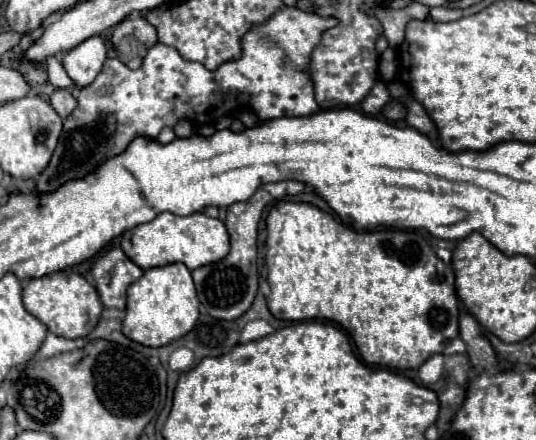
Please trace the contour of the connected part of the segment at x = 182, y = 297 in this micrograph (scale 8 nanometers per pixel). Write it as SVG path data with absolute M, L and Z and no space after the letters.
M168 264L160 268L150 268L128 288L126 316L122 320L122 332L126 338L158 348L166 346L172 340L188 334L198 320L200 302L196 298L196 288L192 282L192 274L184 264Z

